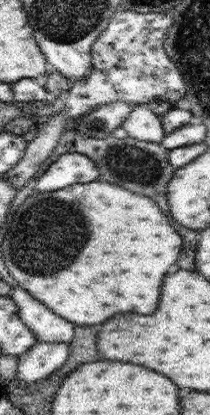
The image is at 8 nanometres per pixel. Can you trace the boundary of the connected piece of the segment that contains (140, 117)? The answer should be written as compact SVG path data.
M145 104L134 105L126 121L122 123L128 136L132 138L161 144L166 136L162 119Z

